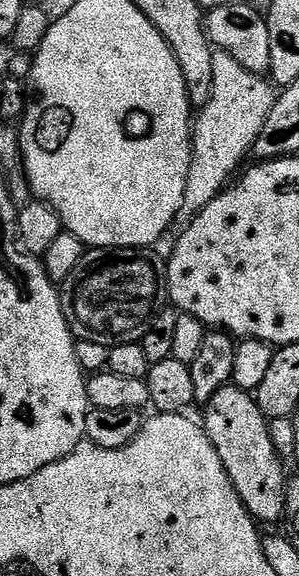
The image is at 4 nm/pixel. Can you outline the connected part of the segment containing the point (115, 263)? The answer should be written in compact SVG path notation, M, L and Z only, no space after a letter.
M86 249L83 260L75 264L71 276L59 284L63 316L77 342L90 342L104 346L118 346L140 342L141 337L151 328L155 316L167 302L167 266L164 261L156 262L152 253L144 249L98 250Z

